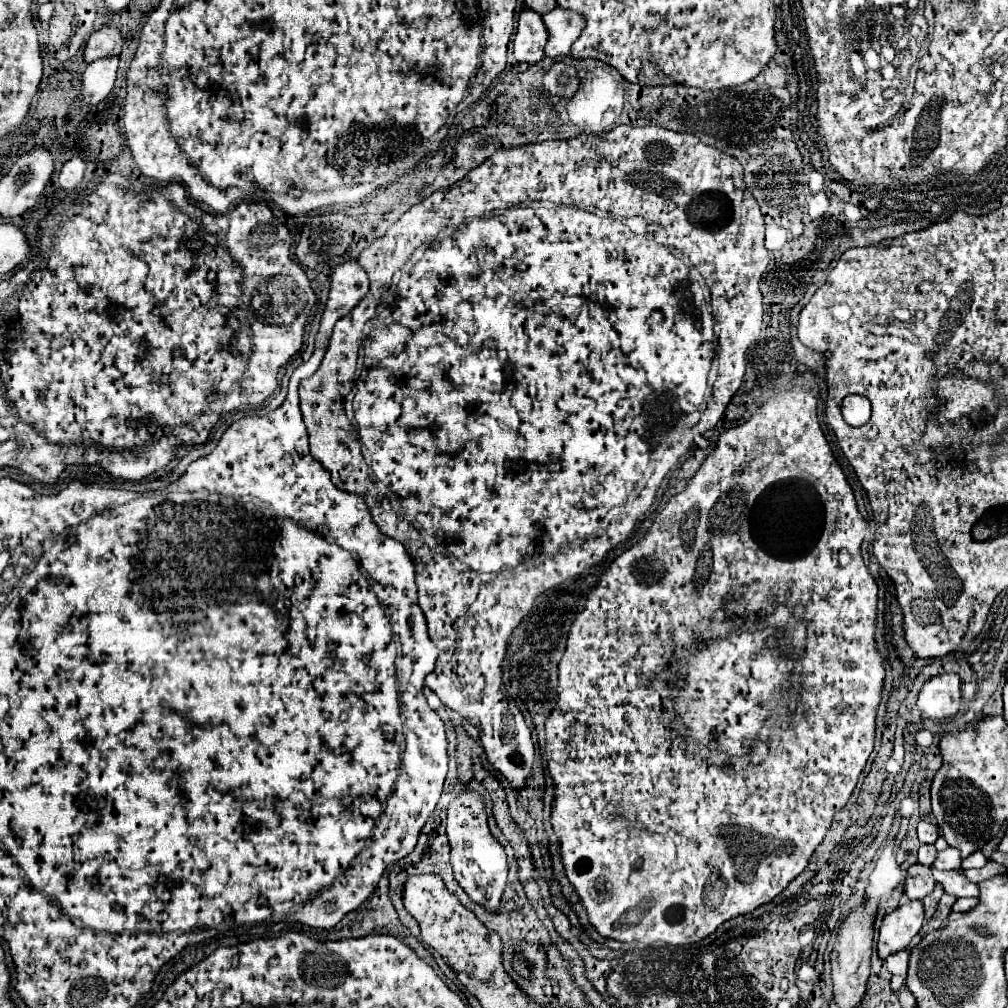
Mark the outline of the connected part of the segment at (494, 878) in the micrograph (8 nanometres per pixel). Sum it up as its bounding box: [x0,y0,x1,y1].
[447,792,507,910]

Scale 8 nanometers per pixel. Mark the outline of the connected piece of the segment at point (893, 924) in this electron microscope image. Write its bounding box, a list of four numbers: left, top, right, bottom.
[877,900,923,958]

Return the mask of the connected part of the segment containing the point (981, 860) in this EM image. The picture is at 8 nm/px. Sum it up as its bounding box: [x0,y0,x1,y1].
[963,850,987,870]

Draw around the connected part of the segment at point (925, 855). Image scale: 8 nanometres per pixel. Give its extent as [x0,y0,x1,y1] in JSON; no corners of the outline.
[919,844,937,866]

